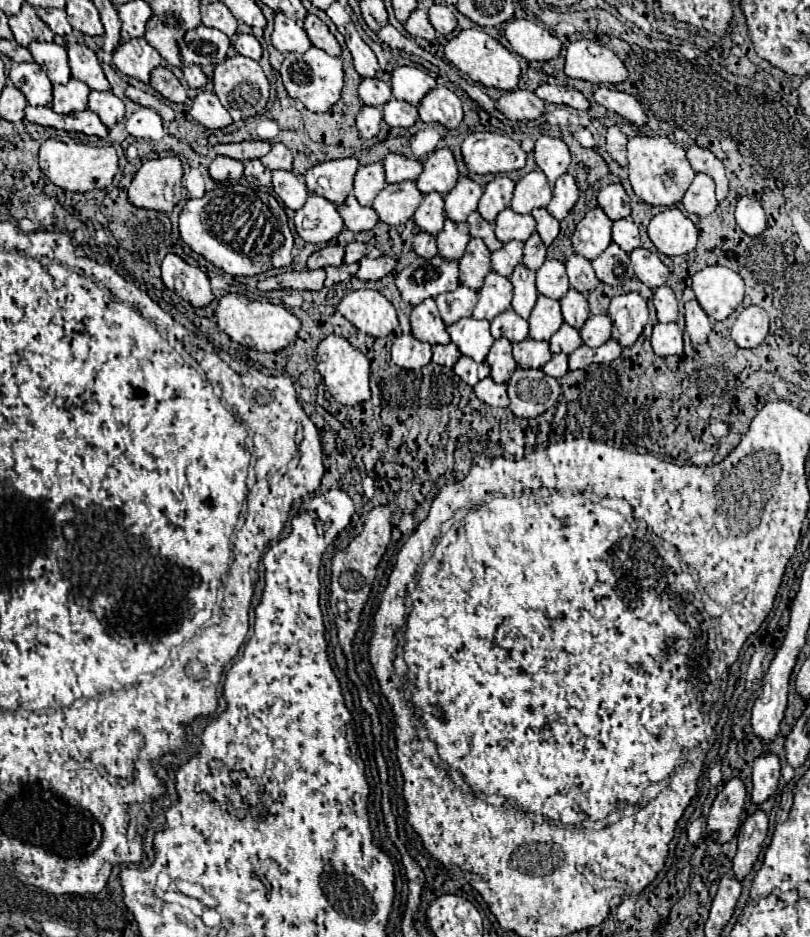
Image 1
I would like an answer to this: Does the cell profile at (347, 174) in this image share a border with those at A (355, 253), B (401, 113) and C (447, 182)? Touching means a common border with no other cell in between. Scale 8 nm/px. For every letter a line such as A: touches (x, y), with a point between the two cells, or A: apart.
A: apart
B: apart
C: apart

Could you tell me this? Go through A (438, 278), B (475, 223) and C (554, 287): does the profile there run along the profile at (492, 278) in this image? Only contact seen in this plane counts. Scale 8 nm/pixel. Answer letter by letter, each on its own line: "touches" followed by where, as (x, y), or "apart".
A: apart
B: apart
C: apart

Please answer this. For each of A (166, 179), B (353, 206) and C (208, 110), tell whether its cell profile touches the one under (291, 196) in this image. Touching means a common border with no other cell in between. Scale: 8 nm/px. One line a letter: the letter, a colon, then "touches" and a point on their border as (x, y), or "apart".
A: apart
B: apart
C: apart

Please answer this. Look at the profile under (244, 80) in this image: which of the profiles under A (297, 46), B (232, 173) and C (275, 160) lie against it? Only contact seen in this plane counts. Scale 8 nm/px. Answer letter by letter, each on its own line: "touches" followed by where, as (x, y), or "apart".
A: apart
B: apart
C: apart

